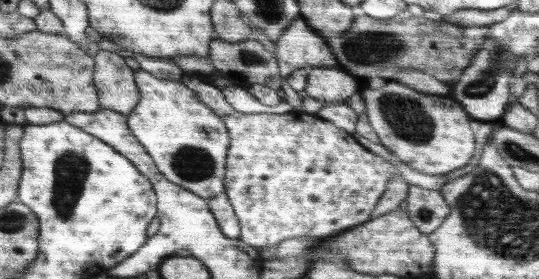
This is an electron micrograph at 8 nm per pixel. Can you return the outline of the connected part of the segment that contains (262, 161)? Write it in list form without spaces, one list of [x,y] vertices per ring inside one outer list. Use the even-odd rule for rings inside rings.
[[[186,73],[180,81],[194,91],[201,102],[211,107],[228,128],[230,143],[225,169],[226,193],[239,219],[239,239],[248,246],[270,248],[283,239],[300,236],[324,239],[370,221],[375,203],[387,190],[389,179],[400,176],[396,162],[386,161],[370,152],[353,134],[318,115],[295,111],[285,114],[240,113],[225,100],[222,90],[214,84]]]

